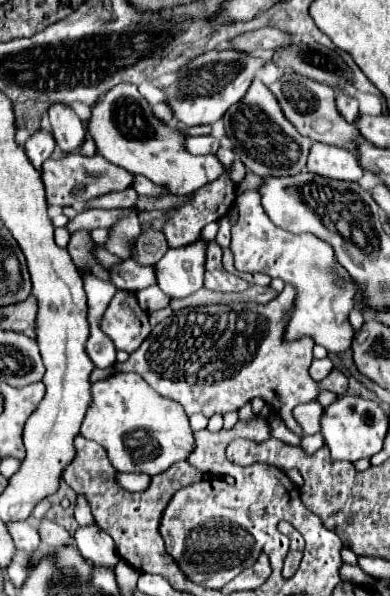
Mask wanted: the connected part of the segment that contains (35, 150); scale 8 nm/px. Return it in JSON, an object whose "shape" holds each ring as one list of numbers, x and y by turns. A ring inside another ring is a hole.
{"shape":[[41,128,33,132,25,142,25,152,37,170,41,170,41,164,53,154,53,150,55,150,55,138,49,132,43,132]]}

